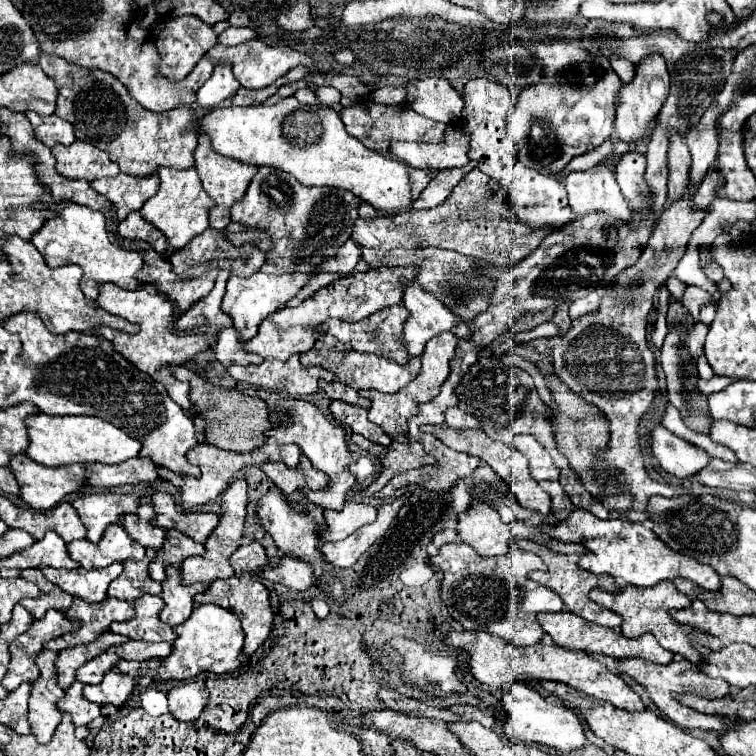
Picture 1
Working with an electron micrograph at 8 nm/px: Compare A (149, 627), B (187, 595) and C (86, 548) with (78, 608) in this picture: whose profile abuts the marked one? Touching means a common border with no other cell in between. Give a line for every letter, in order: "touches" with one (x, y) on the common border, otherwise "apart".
A: touches (124, 620)
B: apart
C: apart

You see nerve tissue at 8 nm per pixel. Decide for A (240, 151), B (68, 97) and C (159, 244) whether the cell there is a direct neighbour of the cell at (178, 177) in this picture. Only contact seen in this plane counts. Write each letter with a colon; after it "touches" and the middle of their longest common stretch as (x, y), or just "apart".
A: apart
B: touches (175, 168)
C: touches (156, 229)

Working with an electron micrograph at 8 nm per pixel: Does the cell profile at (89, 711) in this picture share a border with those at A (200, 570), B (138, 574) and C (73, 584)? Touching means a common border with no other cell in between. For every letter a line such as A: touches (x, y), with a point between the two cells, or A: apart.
A: apart
B: apart
C: apart

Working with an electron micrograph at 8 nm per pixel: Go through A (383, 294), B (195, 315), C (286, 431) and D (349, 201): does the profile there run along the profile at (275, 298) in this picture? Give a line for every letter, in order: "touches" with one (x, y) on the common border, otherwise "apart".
A: touches (262, 321)
B: touches (222, 300)
C: apart
D: touches (286, 272)

